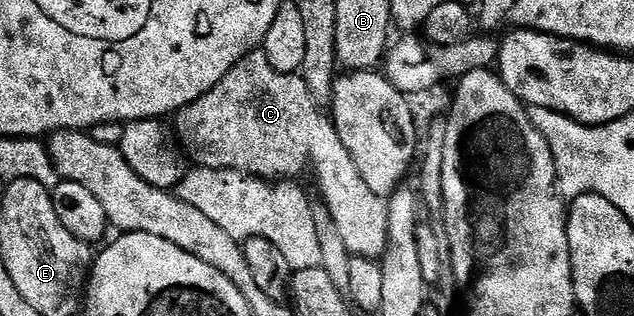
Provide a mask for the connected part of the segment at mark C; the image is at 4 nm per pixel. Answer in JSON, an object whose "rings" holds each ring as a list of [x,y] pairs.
{"rings":[[[253,52],[245,56],[242,61],[234,68],[230,68],[230,72],[226,72],[226,76],[222,76],[222,80],[218,80],[218,84],[214,84],[214,88],[210,92],[203,94],[198,100],[191,102],[186,108],[176,111],[174,121],[176,121],[175,137],[180,137],[179,145],[182,147],[183,153],[193,158],[197,167],[214,170],[236,170],[238,173],[251,175],[253,178],[265,180],[296,180],[298,176],[307,168],[308,162],[312,165],[312,170],[316,173],[316,186],[320,189],[322,197],[322,205],[330,212],[330,216],[334,222],[334,228],[338,230],[338,236],[342,238],[342,244],[348,249],[349,255],[357,258],[368,258],[376,260],[384,253],[384,249],[388,246],[388,212],[385,203],[376,197],[374,192],[370,192],[370,188],[366,188],[366,184],[362,180],[362,176],[358,176],[356,165],[350,160],[350,156],[346,152],[346,148],[342,144],[342,140],[336,134],[336,127],[332,125],[327,117],[320,115],[321,107],[310,96],[310,90],[306,88],[306,80],[299,73],[280,74],[268,62],[263,52]]]}

